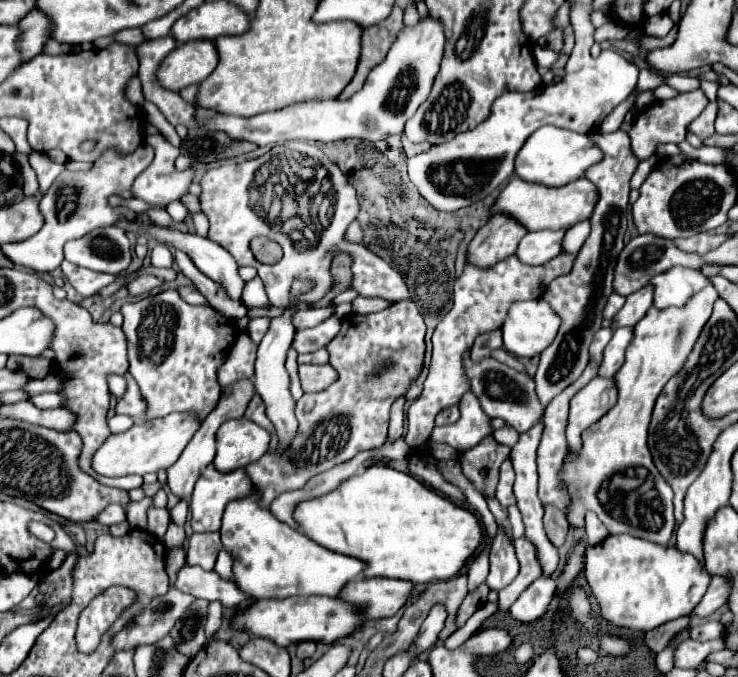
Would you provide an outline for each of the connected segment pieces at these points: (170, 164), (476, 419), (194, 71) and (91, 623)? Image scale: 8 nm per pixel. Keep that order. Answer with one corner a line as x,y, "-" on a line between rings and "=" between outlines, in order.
152,134
146,138
146,144
154,144
156,158
154,162
136,178
134,182
134,196
144,200
146,204
162,204
166,206
172,200
178,200
182,194
188,192
194,170
178,172
174,165
179,156
179,148
176,148
162,136
=
466,392
462,396
460,414
462,416
460,416
460,420
456,424
436,426
430,440
450,444
456,452
466,452
466,450
474,448
487,434
494,432
490,428
490,418
482,412
480,402
472,392
=
190,40
172,50
160,64
156,76
168,90
182,90
190,84
200,84
218,64
214,40
=
124,586
108,588
95,597
81,612
76,629
76,641
81,652
94,652
102,636
112,628
120,614
136,602
136,592

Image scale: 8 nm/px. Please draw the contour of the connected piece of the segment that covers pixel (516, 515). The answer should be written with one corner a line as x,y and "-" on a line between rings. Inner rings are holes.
508,506
508,520
512,524
514,536
524,536
524,522
522,522
518,506

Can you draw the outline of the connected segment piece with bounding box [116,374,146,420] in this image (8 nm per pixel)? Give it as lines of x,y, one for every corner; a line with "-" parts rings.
126,374
126,382
128,382
128,390
126,390
124,398
118,400
116,414
126,414
126,416
140,420
142,414
146,414
146,402
142,402
142,392
138,390
138,384
134,382
134,378
130,374

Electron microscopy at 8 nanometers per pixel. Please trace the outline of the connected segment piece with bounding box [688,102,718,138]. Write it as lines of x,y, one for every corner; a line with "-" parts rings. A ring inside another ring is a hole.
710,102
704,112
688,126
690,132
698,134
700,138
708,138
714,134
714,118
716,118
716,112
718,112
718,102

